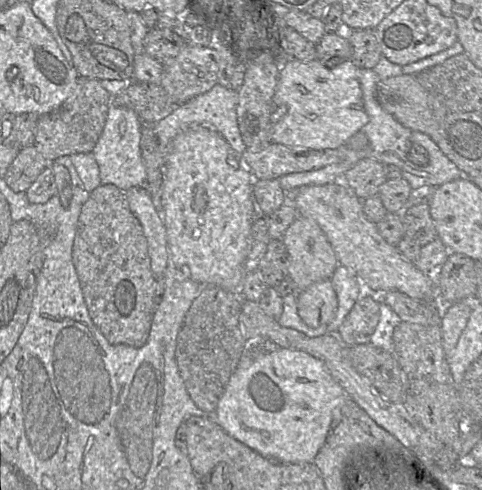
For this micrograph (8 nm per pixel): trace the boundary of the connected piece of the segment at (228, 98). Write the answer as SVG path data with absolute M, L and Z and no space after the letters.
M216 84L212 89L204 94L198 95L188 102L176 105L171 114L159 121L154 125L155 134L158 137L160 150L165 153L165 164L166 156L169 151L169 145L172 140L182 131L186 130L190 126L207 126L211 129L217 131L223 138L231 145L231 147L237 151L239 154L242 154L246 150L246 145L241 137L241 133L238 127L237 121L237 105L238 105L238 92L235 92L232 89L227 89L220 84Z

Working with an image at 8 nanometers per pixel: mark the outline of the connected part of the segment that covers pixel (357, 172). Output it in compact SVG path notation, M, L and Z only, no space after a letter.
M373 158L359 160L345 173L345 183L362 201L378 195L380 186L387 180L386 165Z

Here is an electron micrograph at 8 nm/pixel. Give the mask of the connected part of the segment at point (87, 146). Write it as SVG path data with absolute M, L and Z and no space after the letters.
M79 76L73 94L55 111L39 116L34 145L49 163L61 156L92 153L104 129L111 100L99 80Z

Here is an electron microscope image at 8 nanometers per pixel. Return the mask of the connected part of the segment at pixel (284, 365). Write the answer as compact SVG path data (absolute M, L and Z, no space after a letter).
M245 342L238 366L215 409L216 422L263 457L286 464L312 463L337 419L338 407L347 397L316 357L286 348L262 356L247 355Z

